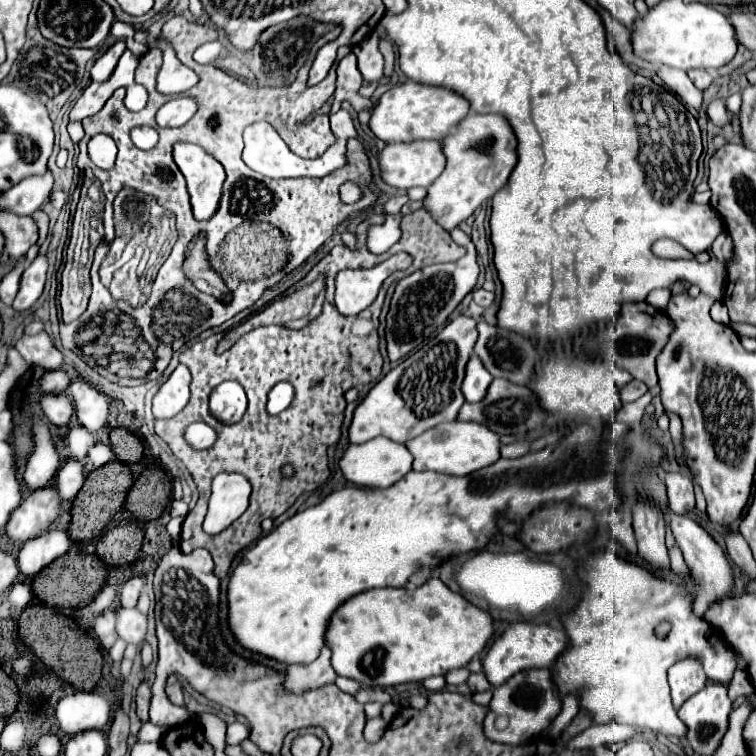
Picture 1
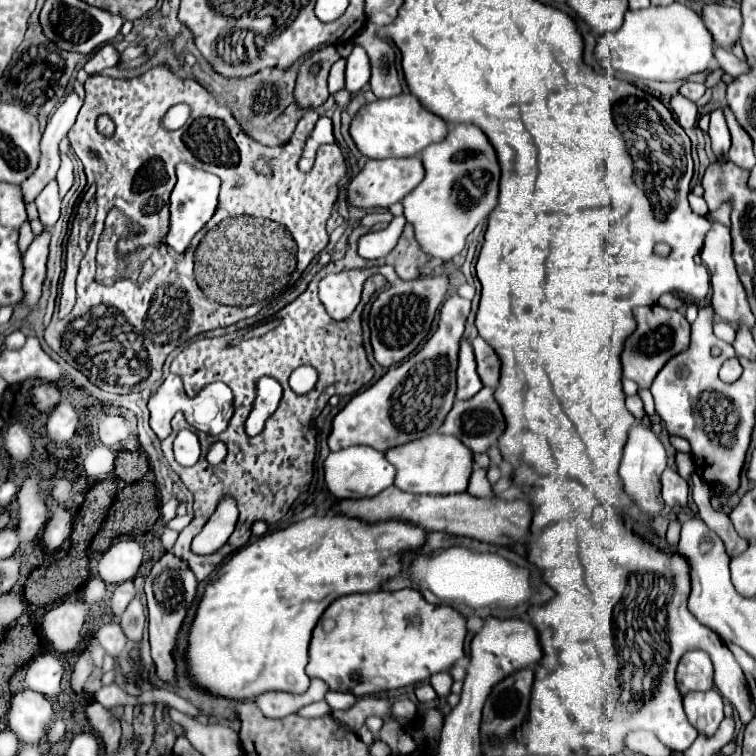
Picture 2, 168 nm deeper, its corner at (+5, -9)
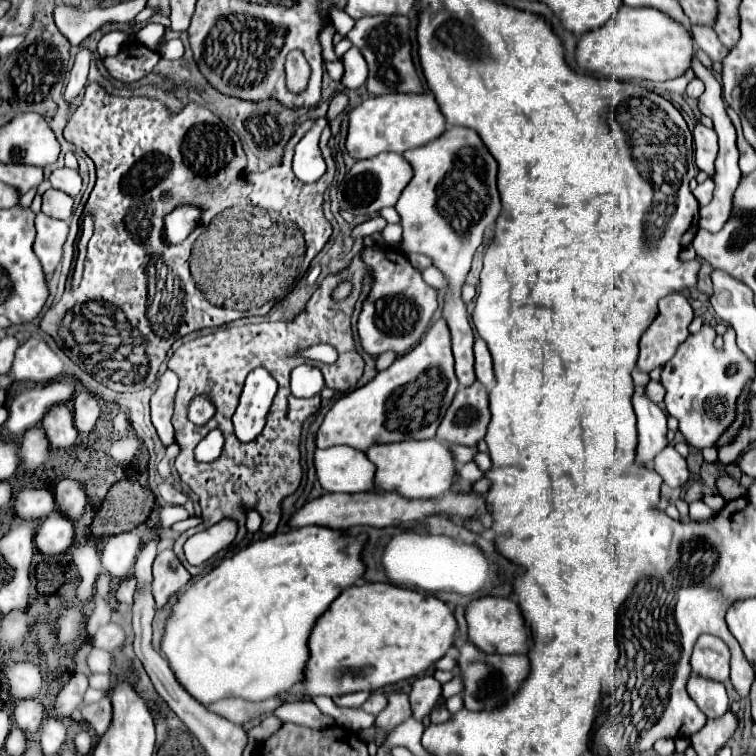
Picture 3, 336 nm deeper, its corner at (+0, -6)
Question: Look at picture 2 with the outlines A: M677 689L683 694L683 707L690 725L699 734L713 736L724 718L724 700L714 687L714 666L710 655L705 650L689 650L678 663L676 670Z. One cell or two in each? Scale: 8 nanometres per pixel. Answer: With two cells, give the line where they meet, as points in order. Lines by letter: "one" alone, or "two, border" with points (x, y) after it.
A: two, border (713, 687), (704, 690), (688, 691), (683, 695)

